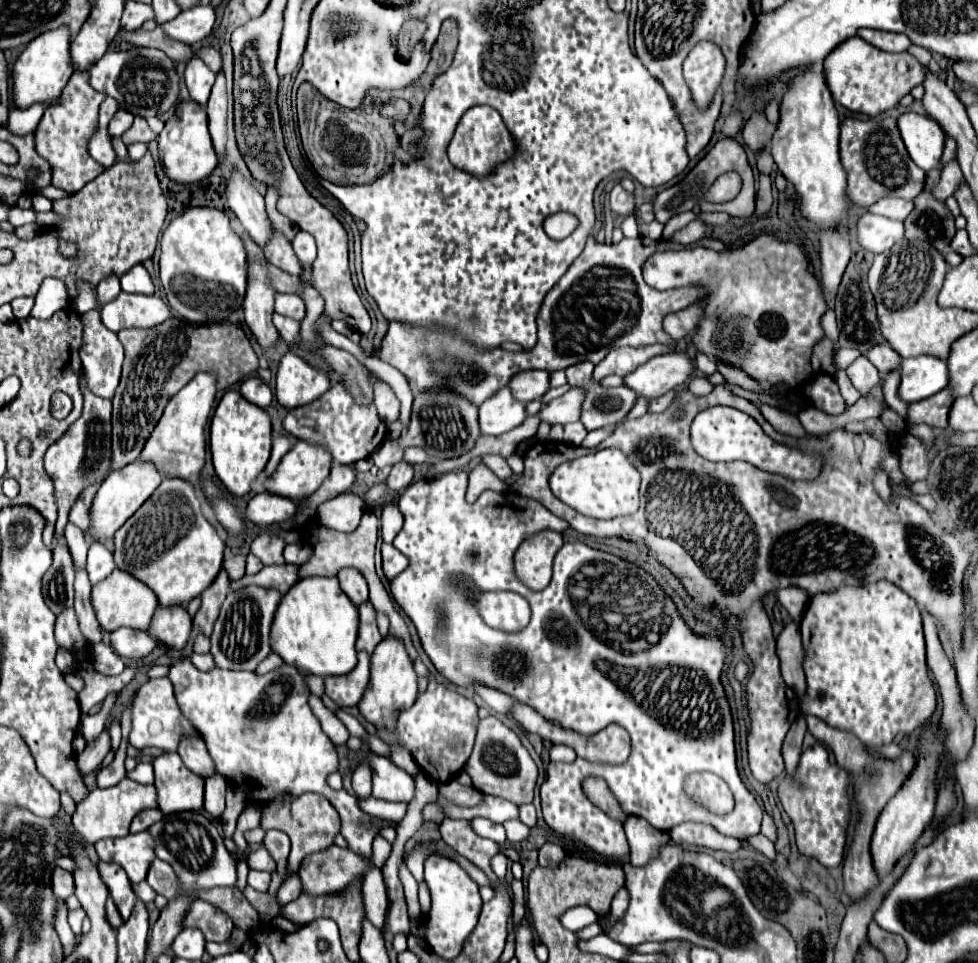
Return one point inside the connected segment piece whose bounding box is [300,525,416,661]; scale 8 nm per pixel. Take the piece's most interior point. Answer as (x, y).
(332, 550)

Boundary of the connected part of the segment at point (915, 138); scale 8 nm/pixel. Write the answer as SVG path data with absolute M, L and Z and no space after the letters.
M912 111L900 115L896 123L912 161L924 171L930 171L932 167L936 167L944 151L946 135L942 127L936 121L932 121L928 115L920 115Z

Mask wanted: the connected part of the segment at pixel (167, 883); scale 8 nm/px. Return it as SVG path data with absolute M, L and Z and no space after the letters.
M154 859L154 863L150 865L146 881L158 895L164 895L168 901L182 893L180 881L178 881L174 869L168 863L164 863L162 859Z

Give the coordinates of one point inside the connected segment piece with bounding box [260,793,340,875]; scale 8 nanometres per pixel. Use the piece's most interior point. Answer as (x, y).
(310, 821)

